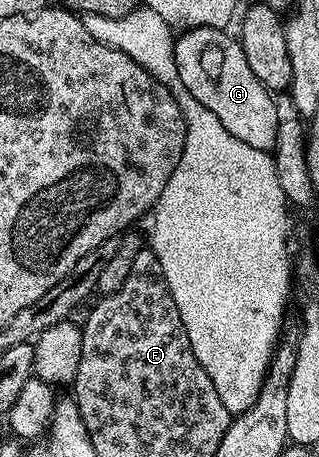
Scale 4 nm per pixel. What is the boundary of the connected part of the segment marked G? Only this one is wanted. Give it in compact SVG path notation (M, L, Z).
M209 27L180 32L175 38L179 78L197 103L205 103L205 107L225 123L225 131L229 131L229 135L237 135L237 139L241 139L241 143L249 143L249 147L270 150L275 144L281 110L271 98L274 97L272 90L265 88L261 79L253 75L242 44L229 34Z

